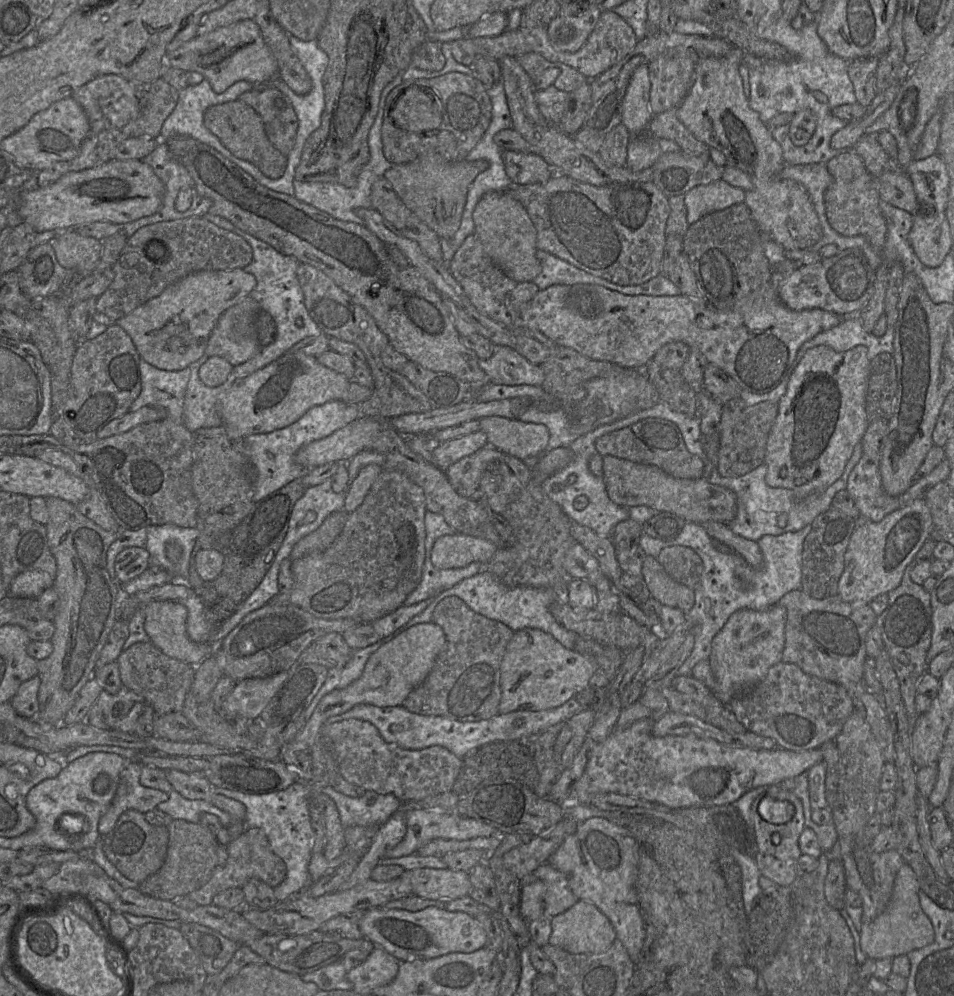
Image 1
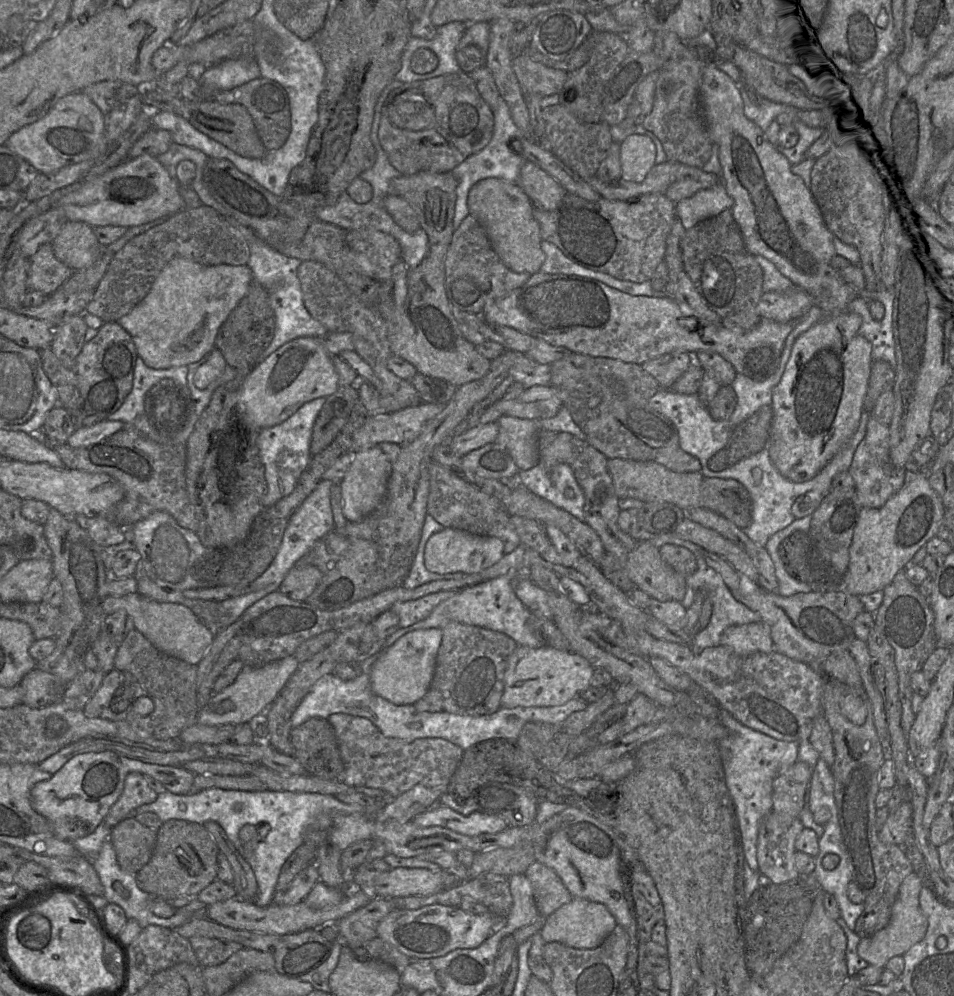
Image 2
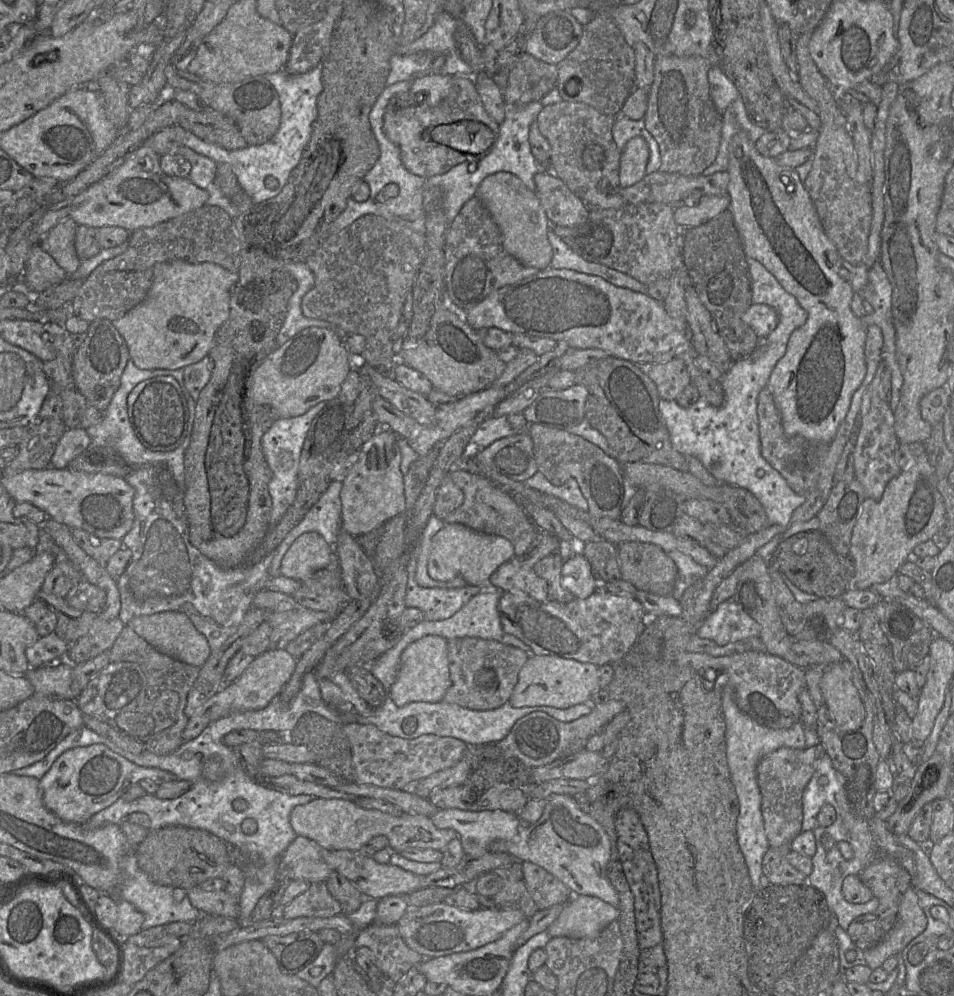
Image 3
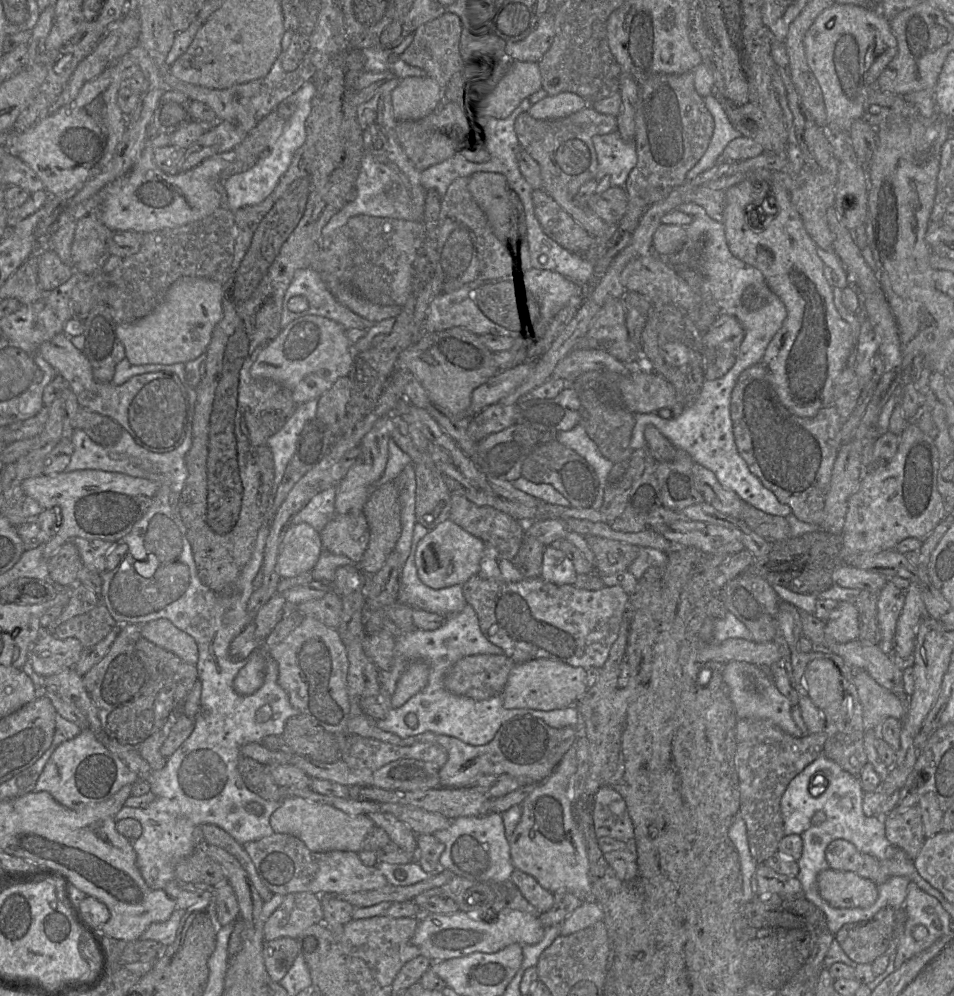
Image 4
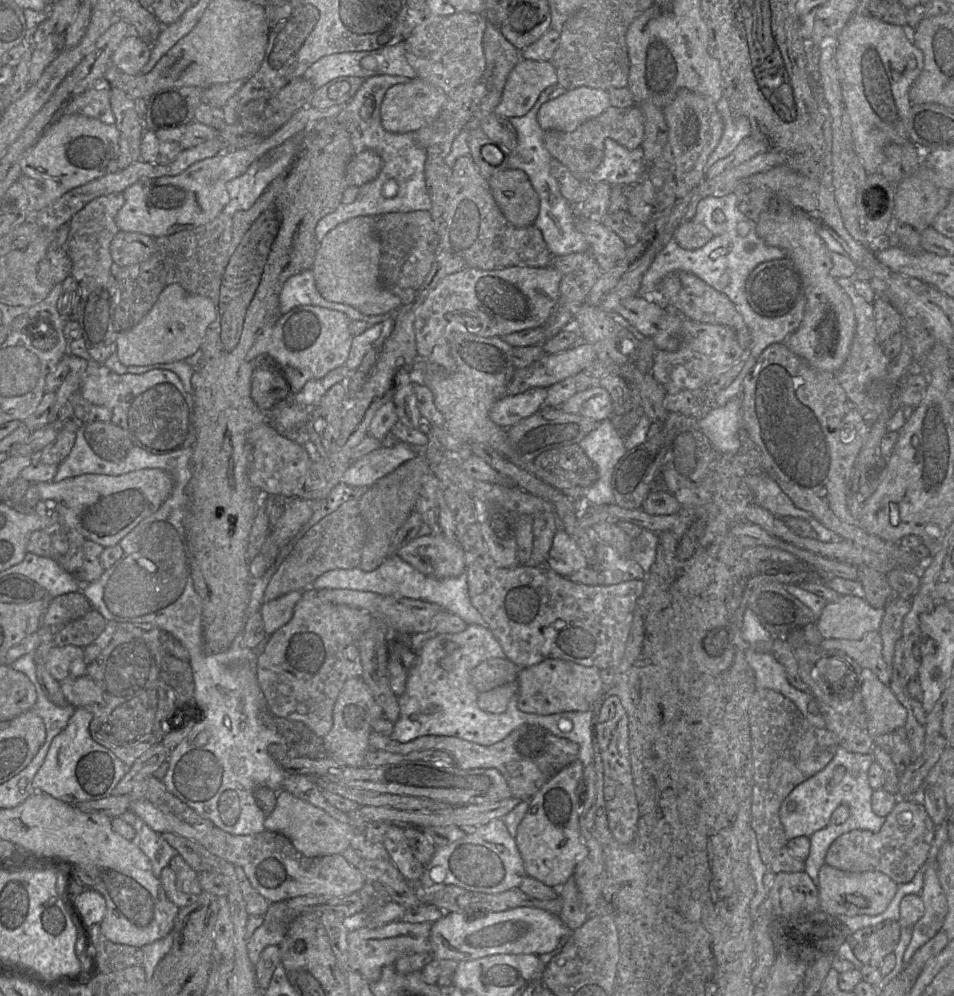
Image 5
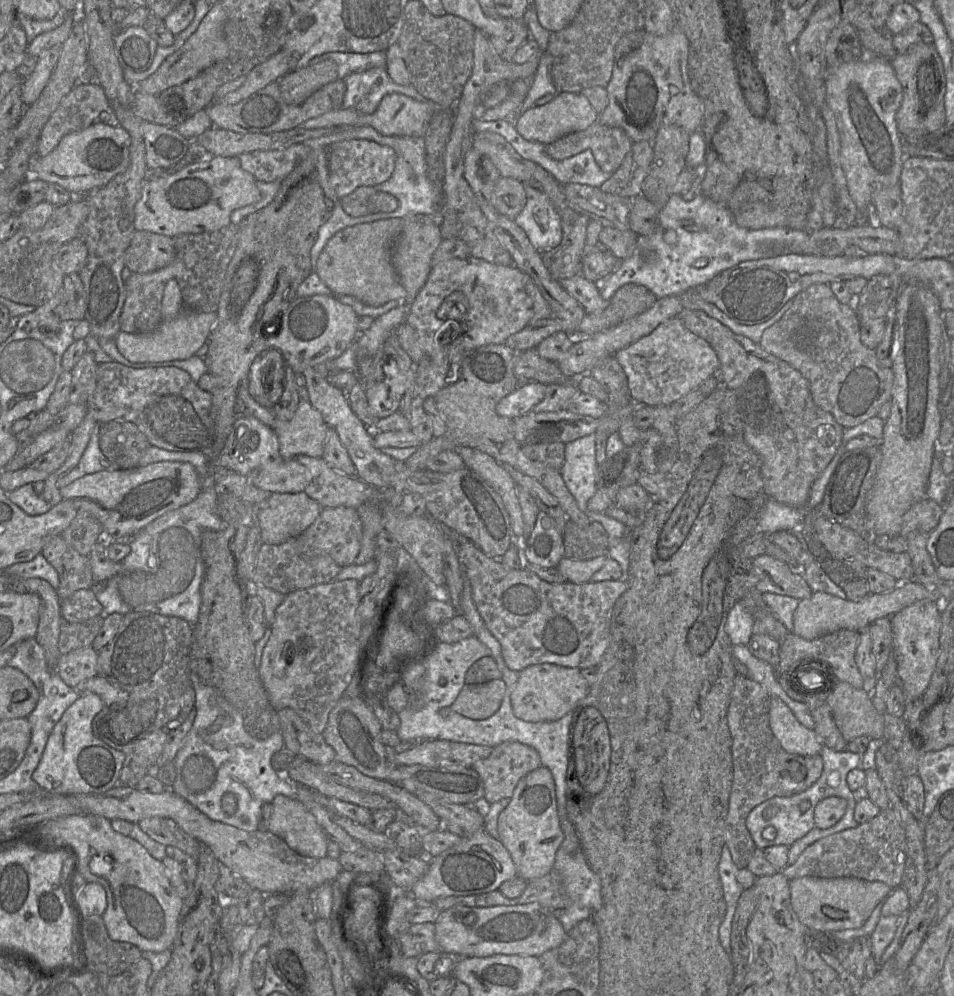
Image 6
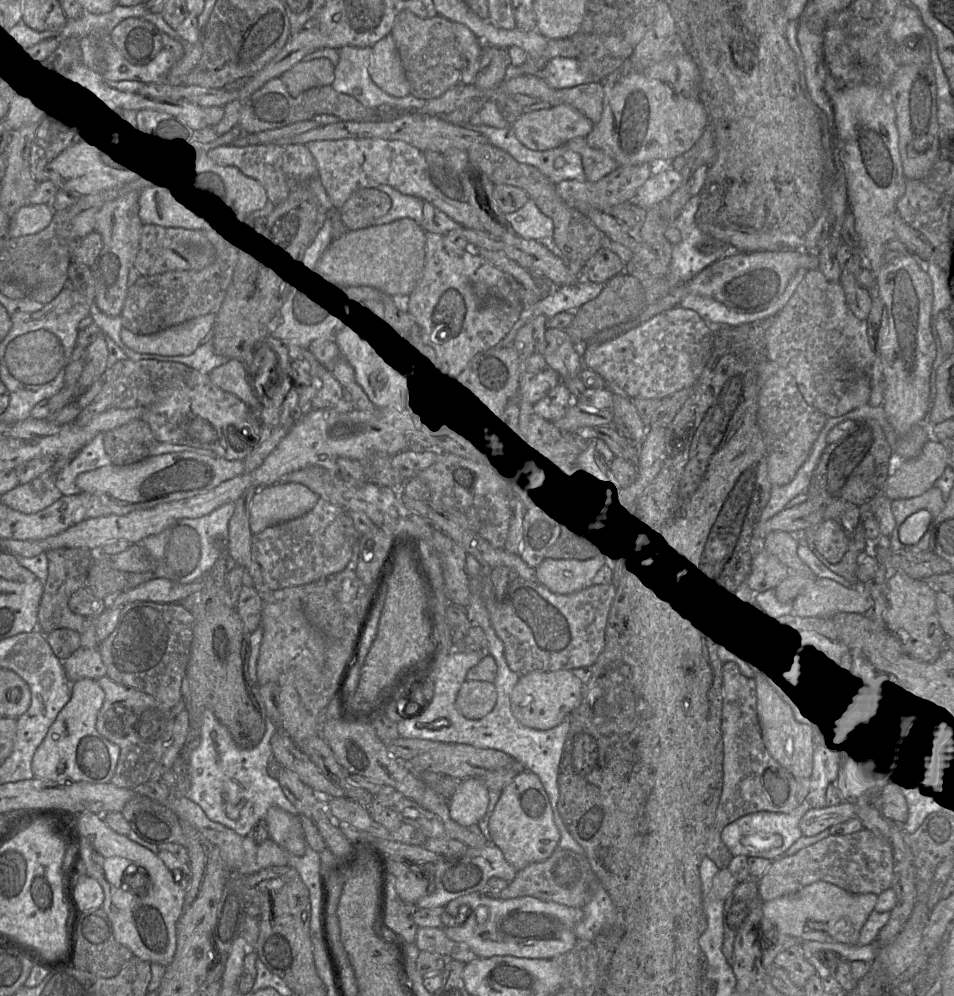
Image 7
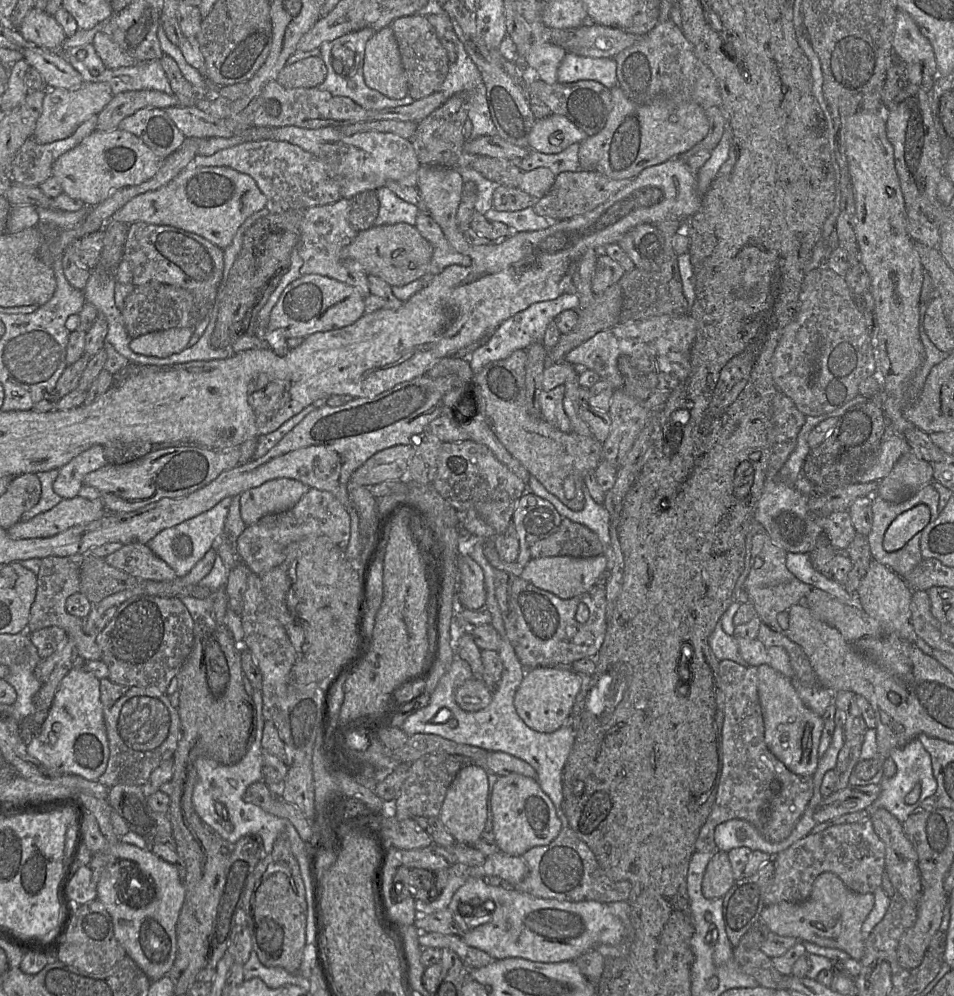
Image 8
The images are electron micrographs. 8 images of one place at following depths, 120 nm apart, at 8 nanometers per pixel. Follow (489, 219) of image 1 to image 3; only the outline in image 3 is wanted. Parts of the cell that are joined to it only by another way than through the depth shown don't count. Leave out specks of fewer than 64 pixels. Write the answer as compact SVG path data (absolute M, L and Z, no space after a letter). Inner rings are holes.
M497 172L480 182L474 197L481 201L498 226L507 253L526 266L539 270L550 267L553 251L548 232L551 224L535 191L528 189L514 174Z

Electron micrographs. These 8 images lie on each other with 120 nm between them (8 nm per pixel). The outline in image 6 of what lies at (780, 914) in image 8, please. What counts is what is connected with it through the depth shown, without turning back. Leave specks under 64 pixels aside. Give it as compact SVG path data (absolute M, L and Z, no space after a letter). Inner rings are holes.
M804 876L790 881L791 904L799 920L810 929L831 933L863 926L876 906L883 902L892 890L883 882L855 877Z

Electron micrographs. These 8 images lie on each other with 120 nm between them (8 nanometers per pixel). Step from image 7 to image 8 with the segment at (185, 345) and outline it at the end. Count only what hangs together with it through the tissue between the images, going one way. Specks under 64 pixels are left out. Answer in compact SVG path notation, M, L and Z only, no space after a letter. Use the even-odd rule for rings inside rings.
M179 327L160 330L132 339L130 349L141 355L165 358L188 347L194 327Z

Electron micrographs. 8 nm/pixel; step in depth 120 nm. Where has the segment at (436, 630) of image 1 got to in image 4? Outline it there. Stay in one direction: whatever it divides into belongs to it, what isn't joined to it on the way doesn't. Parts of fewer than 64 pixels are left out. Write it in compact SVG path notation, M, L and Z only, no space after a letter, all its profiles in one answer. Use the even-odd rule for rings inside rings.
M419 660L411 663L397 683L391 706L398 708L422 691L428 683L428 677L429 666L426 662Z

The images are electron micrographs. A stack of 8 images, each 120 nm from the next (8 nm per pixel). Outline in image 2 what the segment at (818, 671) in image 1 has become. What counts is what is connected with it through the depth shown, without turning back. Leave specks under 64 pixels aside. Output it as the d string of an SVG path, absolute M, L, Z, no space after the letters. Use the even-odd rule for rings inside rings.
M739 574L741 595L739 601L757 613L770 629L774 648L777 653L792 660L809 665L813 660L823 658L837 651L847 651L855 639L854 619L864 610L858 596L842 590L833 592L797 593L791 596L780 596L761 588L746 575Z

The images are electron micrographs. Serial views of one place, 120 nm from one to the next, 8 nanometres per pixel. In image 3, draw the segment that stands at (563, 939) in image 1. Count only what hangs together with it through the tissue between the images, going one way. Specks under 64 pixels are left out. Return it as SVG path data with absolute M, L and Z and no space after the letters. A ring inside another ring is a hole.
M572 896L556 920L547 928L551 938L593 939L613 921L619 911L592 896Z

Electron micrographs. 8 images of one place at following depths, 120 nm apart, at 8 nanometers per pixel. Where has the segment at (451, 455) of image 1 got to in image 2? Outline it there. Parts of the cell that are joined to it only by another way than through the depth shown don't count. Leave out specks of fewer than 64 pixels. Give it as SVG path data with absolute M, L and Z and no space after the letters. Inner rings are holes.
M489 422L455 434L447 440L450 449L463 457L472 450L478 449L488 443L496 441L499 432L497 422Z

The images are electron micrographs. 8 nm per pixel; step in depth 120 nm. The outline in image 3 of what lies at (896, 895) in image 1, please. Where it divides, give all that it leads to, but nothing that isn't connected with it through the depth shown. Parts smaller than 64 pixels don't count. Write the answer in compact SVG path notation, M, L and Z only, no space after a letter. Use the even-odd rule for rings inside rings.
M910 885L901 899L897 918L891 930L880 943L864 951L865 965L872 970L881 967L886 959L900 954L926 926L927 918L919 905L916 888Z

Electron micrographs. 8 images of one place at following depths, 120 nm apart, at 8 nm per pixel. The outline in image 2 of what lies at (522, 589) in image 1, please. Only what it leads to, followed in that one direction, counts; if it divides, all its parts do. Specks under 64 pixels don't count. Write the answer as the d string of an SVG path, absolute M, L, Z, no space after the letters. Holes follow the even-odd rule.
M522 571L511 575L503 575L497 578L466 587L458 591L453 597L436 606L431 614L424 620L419 621L406 628L400 628L390 635L383 645L383 648L364 664L364 671L370 677L372 665L391 647L398 639L415 630L440 628L443 629L450 622L460 622L467 625L474 625L490 630L498 631L512 638L518 646L539 648L545 645L537 639L527 625L531 611L516 596L513 585L517 578L529 577L529 572Z

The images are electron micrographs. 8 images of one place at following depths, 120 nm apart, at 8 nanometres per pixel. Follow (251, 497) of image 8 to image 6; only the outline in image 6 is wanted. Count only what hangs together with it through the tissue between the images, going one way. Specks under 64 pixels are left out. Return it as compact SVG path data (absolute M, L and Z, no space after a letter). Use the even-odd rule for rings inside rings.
M304 492L272 493L256 511L262 542L281 544L300 535L321 512L322 507Z

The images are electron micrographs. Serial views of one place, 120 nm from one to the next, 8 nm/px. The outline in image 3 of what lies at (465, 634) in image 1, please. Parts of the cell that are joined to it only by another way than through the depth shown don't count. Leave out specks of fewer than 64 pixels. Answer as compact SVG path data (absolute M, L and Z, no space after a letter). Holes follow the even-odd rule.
M475 637L455 638L447 642L451 685L442 701L471 710L493 710L509 701L521 668L529 655L495 640Z

